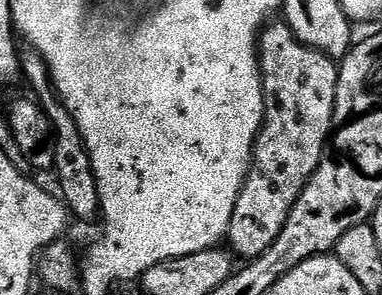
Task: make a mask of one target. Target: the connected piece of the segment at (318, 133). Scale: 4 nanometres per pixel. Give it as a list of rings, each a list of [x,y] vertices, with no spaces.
[[[278,21],[272,22],[270,25],[262,28],[259,41],[257,44],[259,73],[261,76],[261,92],[263,91],[263,128],[260,129],[259,135],[254,136],[253,139],[253,154],[251,157],[251,170],[247,172],[247,179],[243,183],[241,193],[237,197],[237,205],[233,209],[233,217],[231,224],[227,230],[225,239],[226,242],[231,242],[230,250],[236,256],[247,255],[246,257],[258,257],[264,251],[268,251],[271,244],[275,242],[275,238],[281,233],[281,229],[285,225],[285,221],[289,217],[289,213],[293,209],[293,205],[299,199],[299,195],[305,189],[305,185],[311,180],[311,174],[319,167],[319,162],[325,157],[325,152],[329,147],[329,136],[333,131],[333,120],[335,117],[335,86],[339,83],[339,68],[340,64],[332,59],[330,55],[324,55],[321,51],[316,51],[313,47],[307,47],[297,36],[291,32],[291,28],[287,26],[286,22]]]

